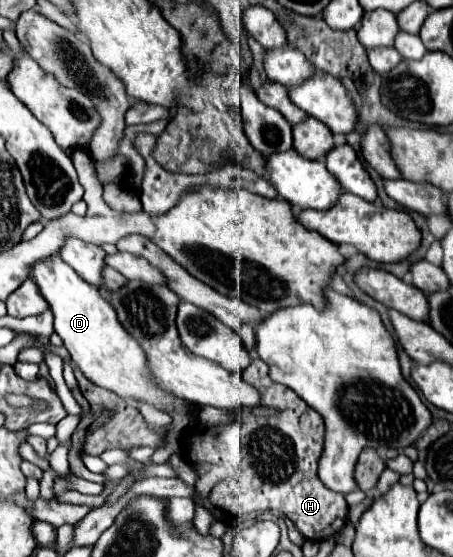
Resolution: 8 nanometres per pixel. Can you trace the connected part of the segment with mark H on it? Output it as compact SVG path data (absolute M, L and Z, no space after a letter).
M256 357L250 363L250 367L246 369L244 375L248 375L248 383L254 385L262 393L262 405L264 407L276 407L278 415L274 415L274 417L254 417L254 415L250 415L250 409L234 411L236 421L232 421L228 425L220 425L220 427L208 427L208 429L204 429L204 433L194 433L188 439L186 455L194 463L208 461L208 463L222 465L224 437L236 437L238 435L240 441L242 441L242 447L246 451L246 467L242 463L240 473L236 473L236 475L232 475L232 477L228 477L222 483L212 487L212 493L210 493L212 505L222 509L222 511L228 511L232 515L246 515L246 513L264 511L264 509L280 511L290 521L294 521L294 525L300 529L300 533L310 541L324 541L324 539L340 533L342 527L346 525L348 503L344 501L342 493L326 489L322 485L322 481L318 479L318 459L324 451L324 421L322 421L320 413L310 409L310 405L306 405L292 389L288 389L280 383L274 383L268 375L268 365L262 359Z

